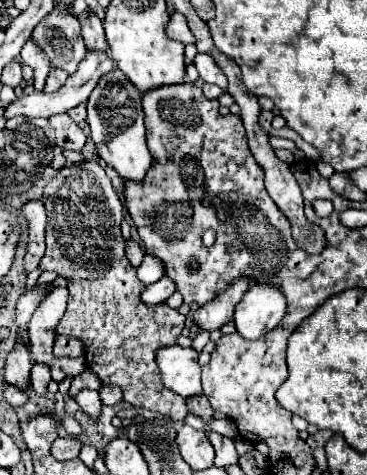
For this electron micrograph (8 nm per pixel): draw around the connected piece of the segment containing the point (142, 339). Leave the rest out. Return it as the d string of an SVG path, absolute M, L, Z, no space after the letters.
M79 161L65 165L63 169L59 169L55 179L45 185L41 201L45 203L47 211L47 251L41 257L39 267L43 271L55 271L57 275L65 277L69 291L67 311L55 327L55 333L83 341L85 367L99 377L101 385L117 385L123 391L123 401L133 407L163 413L169 419L183 423L187 415L185 399L181 399L181 395L173 395L173 391L169 391L161 383L161 375L155 365L155 351L159 347L175 343L177 335L185 327L185 315L177 313L169 305L147 305L141 301L141 291L145 289L145 285L137 279L137 271L135 267L131 267L125 255L125 239L121 235L121 221L125 209L117 193L113 191L105 169L95 161Z

